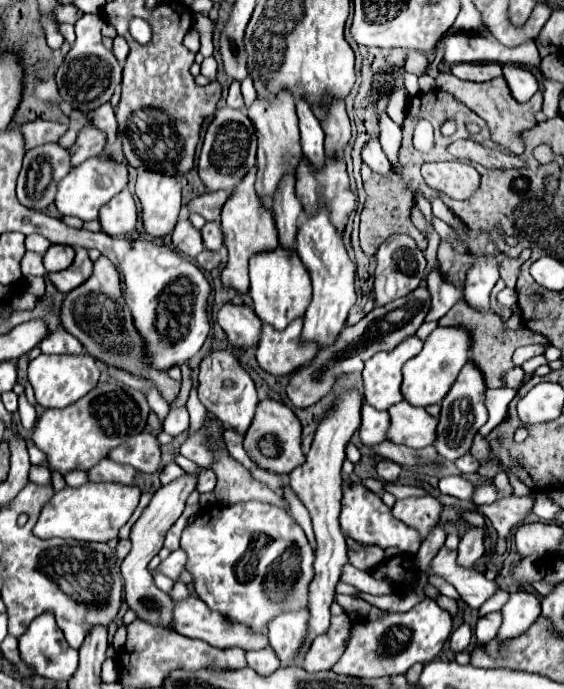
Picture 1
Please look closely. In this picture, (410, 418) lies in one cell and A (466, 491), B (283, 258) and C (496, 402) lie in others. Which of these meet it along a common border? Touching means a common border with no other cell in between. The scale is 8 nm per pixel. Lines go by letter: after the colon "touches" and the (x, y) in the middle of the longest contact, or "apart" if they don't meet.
A: apart
B: apart
C: apart

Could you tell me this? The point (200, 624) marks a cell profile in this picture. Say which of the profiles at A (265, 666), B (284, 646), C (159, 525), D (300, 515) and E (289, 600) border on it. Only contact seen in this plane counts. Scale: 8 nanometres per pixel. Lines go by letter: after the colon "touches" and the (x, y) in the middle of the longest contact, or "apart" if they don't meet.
A: touches (257, 650)
B: touches (268, 639)
C: touches (172, 616)
D: apart
E: touches (227, 617)

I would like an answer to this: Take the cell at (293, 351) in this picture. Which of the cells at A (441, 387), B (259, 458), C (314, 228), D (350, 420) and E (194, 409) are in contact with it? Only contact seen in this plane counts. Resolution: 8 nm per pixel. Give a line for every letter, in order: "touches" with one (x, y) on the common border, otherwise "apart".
A: apart
B: apart
C: touches (302, 338)
D: apart
E: apart

